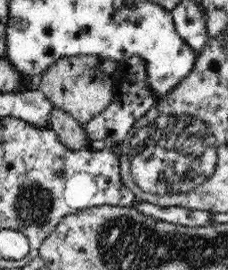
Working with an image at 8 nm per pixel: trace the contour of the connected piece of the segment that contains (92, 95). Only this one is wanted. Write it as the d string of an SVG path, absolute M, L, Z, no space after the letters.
M98 55L67 56L50 64L35 81L35 87L53 103L53 107L70 114L84 125L112 104L115 93L114 81L122 64Z

